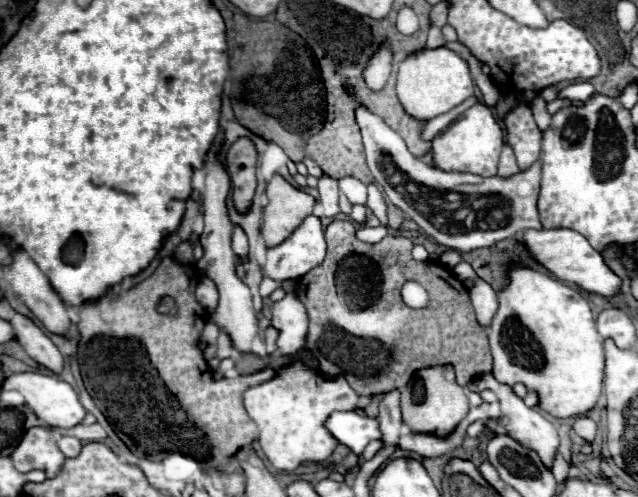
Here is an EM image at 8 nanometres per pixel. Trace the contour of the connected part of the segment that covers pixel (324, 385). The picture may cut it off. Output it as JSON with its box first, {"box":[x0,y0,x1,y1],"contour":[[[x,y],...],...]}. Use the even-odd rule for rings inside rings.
{"box":[244,366,358,472],"contour":[[[288,366],[270,382],[254,386],[244,394],[244,406],[260,428],[260,448],[278,470],[292,472],[304,462],[322,462],[336,448],[336,440],[326,432],[324,422],[334,410],[356,410],[358,394],[344,376],[324,378],[306,366]]]}

